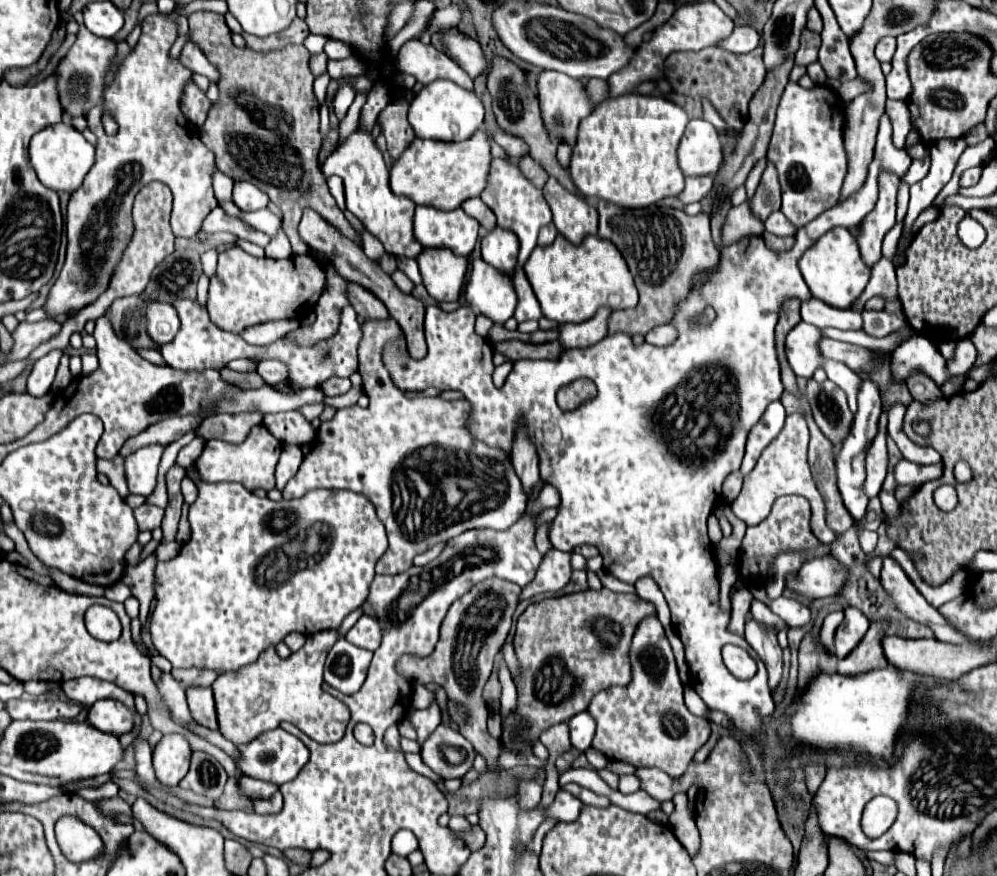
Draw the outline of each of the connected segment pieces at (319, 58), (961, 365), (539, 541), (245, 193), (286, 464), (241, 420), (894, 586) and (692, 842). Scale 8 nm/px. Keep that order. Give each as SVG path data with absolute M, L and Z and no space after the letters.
M321 52L321 54L311 54L311 64L309 64L309 68L311 68L311 72L315 74L315 76L319 76L319 74L323 74L325 72L325 68L327 68L327 54L325 52Z
M965 338L965 340L961 340L961 342L957 344L955 358L953 358L951 362L947 362L947 364L949 364L949 370L951 370L953 374L957 374L957 376L969 372L969 368L975 364L977 356L979 356L977 348L973 346L973 342L971 342L969 338Z
M551 522L541 524L541 526L537 528L537 534L535 534L536 548L542 554L545 554L552 547L549 540L549 524L551 524Z
M235 182L233 186L233 202L239 206L243 212L255 212L261 210L269 204L269 198L251 182Z
M285 446L283 448L279 464L277 464L277 488L279 490L283 490L287 480L297 474L301 460L303 460L303 454L301 454L299 446Z
M259 410L245 414L215 414L213 418L205 418L205 422L201 422L195 436L203 440L215 438L229 444L241 444L249 436L249 430L263 422L263 416L265 414Z
M883 558L883 570L881 570L881 582L885 586L885 590L889 592L889 596L895 600L895 606L911 620L917 620L921 624L927 624L933 632L935 632L935 638L941 640L941 642L951 642L951 644L963 644L963 642L969 642L963 634L959 634L933 606L927 604L927 600L919 594L919 590L915 590L913 582L909 582L909 576L901 570L901 566L897 566L897 562L893 562L893 558Z
M677 794L673 802L675 802L675 812L669 816L669 828L673 830L675 838L685 846L687 854L693 858L693 854L697 854L701 846L701 840L699 840L699 830L695 826L695 818L689 812L687 794Z

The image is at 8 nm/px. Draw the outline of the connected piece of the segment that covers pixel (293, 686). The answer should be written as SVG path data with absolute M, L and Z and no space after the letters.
M321 630L321 634L309 636L305 646L289 658L279 658L275 646L271 646L257 658L257 662L245 666L237 674L219 676L213 682L213 694L221 734L239 746L287 720L319 744L337 742L345 734L349 708L341 700L323 692L321 684L325 656L339 638L339 630Z

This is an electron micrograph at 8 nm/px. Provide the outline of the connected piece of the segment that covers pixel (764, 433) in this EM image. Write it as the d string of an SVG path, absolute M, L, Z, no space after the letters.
M780 400L772 402L767 407L765 414L761 416L761 420L757 422L757 426L753 426L753 430L749 432L747 452L745 452L745 458L743 458L743 464L741 464L743 474L749 474L753 470L761 452L781 432L786 416L785 408Z

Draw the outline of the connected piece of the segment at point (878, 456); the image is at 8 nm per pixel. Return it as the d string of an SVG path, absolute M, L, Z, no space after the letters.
M887 414L881 416L879 434L867 452L867 480L865 480L863 488L865 488L865 494L869 498L879 494L883 480L885 480L885 474L887 474L887 446L885 446L887 434L885 432L887 432Z

